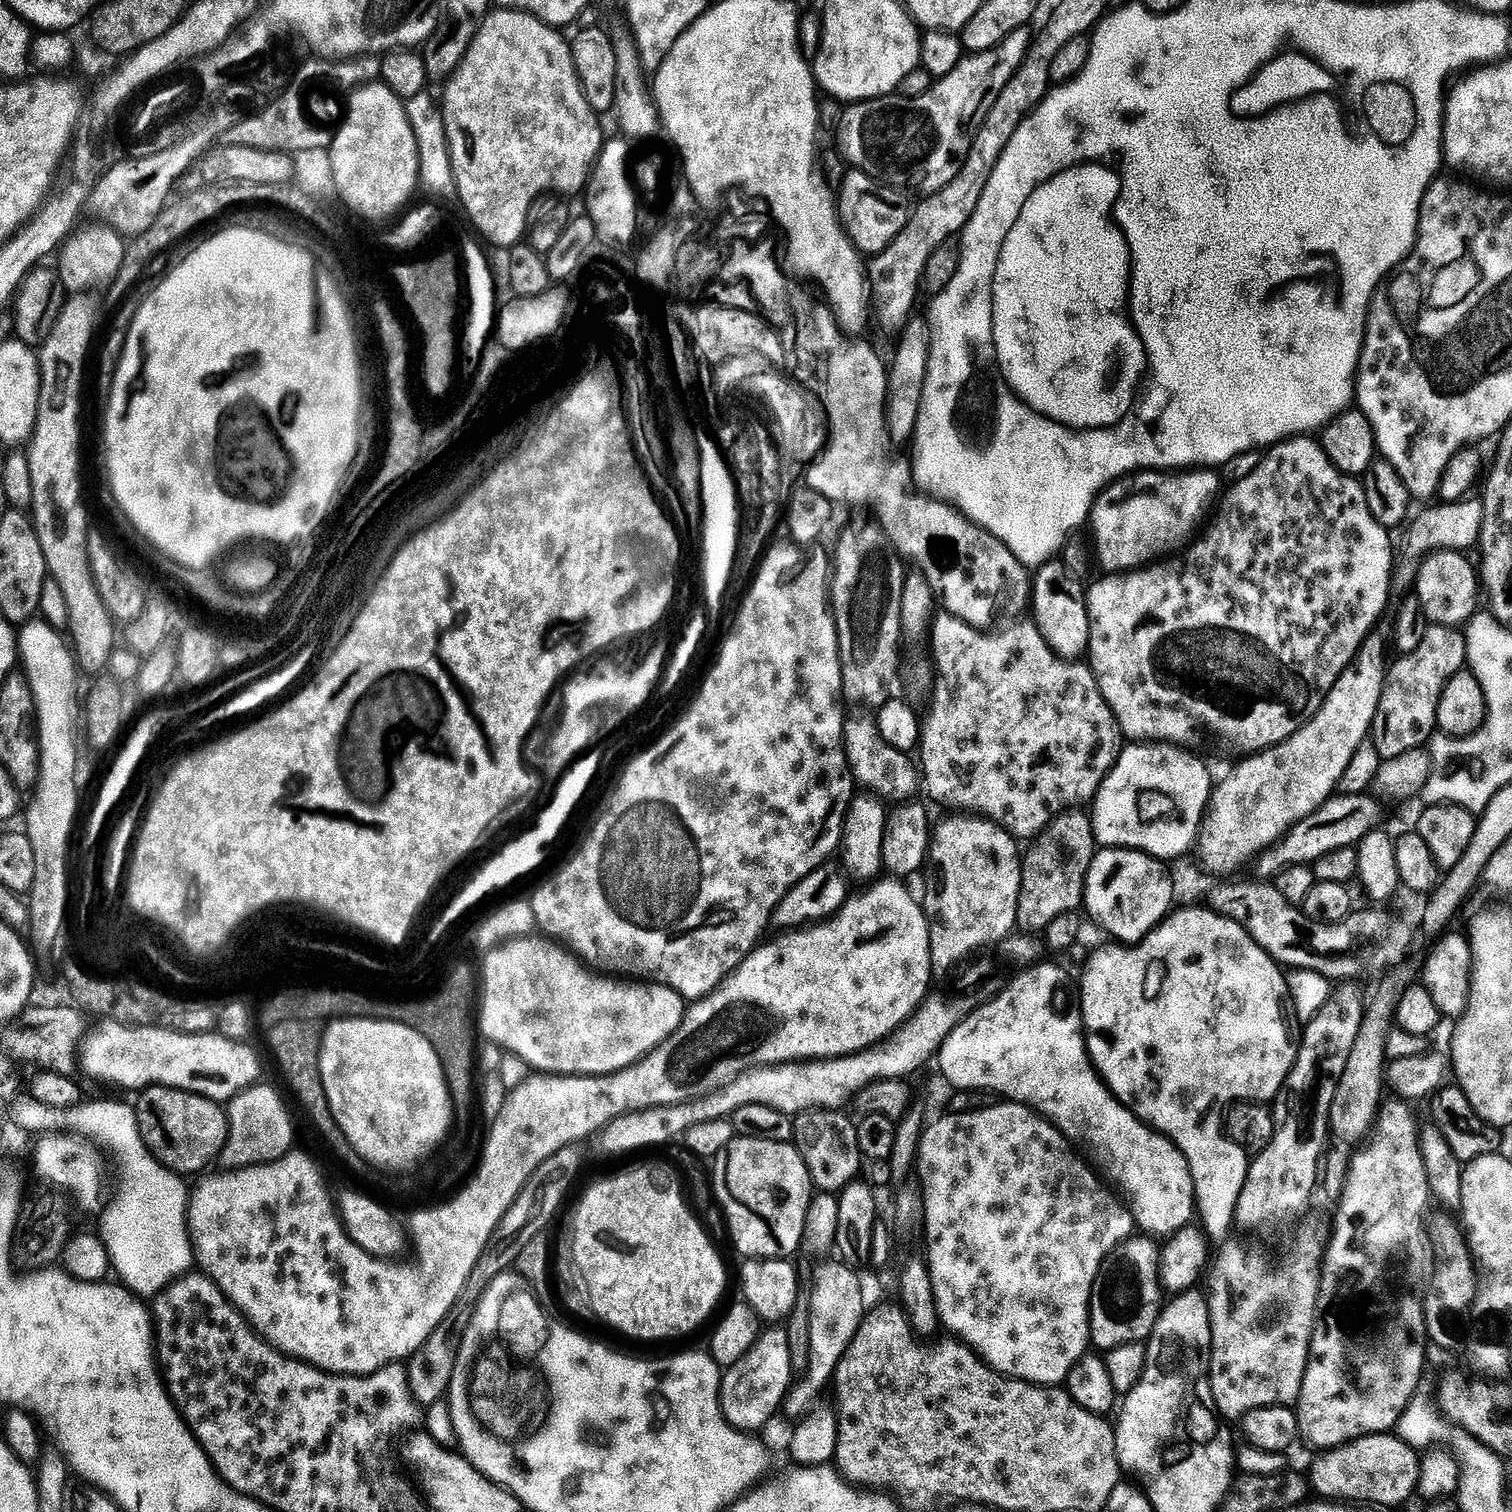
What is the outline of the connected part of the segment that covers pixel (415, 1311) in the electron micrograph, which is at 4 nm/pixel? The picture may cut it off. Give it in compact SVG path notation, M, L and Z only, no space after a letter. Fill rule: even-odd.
M289 1151L287 1156L269 1164L250 1165L237 1168L236 1171L222 1170L218 1172L218 1176L203 1177L205 1180L197 1186L196 1193L187 1201L188 1232L192 1239L194 1260L198 1268L200 1264L199 1271L210 1277L222 1289L228 1302L243 1314L248 1323L268 1343L287 1356L295 1356L297 1360L304 1360L324 1372L335 1372L341 1376L369 1376L370 1373L388 1364L407 1361L407 1356L415 1357L430 1336L436 1332L436 1328L449 1319L456 1304L452 1300L452 1288L432 1288L432 1276L426 1276L424 1271L416 1276L416 1280L392 1280L392 1276L396 1276L396 1269L390 1266L389 1262L387 1264L386 1259L372 1255L352 1241L341 1223L333 1195L331 1198L323 1185L315 1162L306 1153L296 1151Z

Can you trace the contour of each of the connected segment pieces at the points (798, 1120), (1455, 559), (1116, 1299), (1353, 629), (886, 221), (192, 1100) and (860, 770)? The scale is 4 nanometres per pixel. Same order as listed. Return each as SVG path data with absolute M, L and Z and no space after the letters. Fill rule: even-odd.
M811 1110L800 1113L794 1120L796 1126L794 1143L800 1151L800 1157L806 1162L806 1170L810 1174L813 1185L821 1193L839 1193L862 1172L856 1125L850 1120L848 1124L844 1114L840 1110Z
M1447 550L1432 551L1423 557L1419 565L1420 573L1416 576L1414 595L1420 599L1420 611L1429 616L1432 624L1444 624L1447 628L1467 625L1476 615L1476 595L1482 592L1482 584L1478 579L1477 569L1467 560L1467 555Z
M1129 1238L1104 1260L1090 1306L1090 1344L1101 1353L1127 1344L1144 1344L1152 1336L1162 1311L1162 1288L1158 1283L1158 1248L1148 1238Z
M1289 438L1269 447L1258 470L1242 478L1242 482L1231 485L1223 493L1215 512L1211 517L1212 525L1210 520L1203 529L1204 537L1202 532L1195 543L1183 549L1182 554L1130 572L1101 575L1101 580L1087 589L1090 638L1086 656L1102 690L1102 698L1106 698L1121 733L1129 741L1188 746L1193 743L1192 734L1198 734L1198 724L1228 724L1228 728L1234 729L1234 734L1238 734L1249 749L1256 744L1256 736L1260 740L1268 740L1264 742L1279 742L1286 736L1293 736L1324 705L1328 691L1352 665L1362 642L1372 635L1377 627L1376 619L1388 604L1388 595L1392 592L1392 540L1388 537L1391 536L1389 529L1374 522L1374 514L1370 514L1370 506L1366 506L1363 483L1355 476L1339 472L1315 439Z
M848 170L840 188L838 184L838 211L844 232L851 238L852 245L868 258L886 251L894 238L902 234L910 219L910 204L908 208L904 200L888 200L888 192L884 188L887 187L881 181L859 170Z
M163 1086L145 1088L139 1096L140 1101L135 1101L134 1107L140 1136L165 1168L184 1176L191 1172L203 1173L203 1168L219 1157L228 1138L228 1113L217 1101Z
M864 706L851 707L845 715L843 734L851 777L866 787L863 789L887 799L892 798L896 800L894 802L909 801L917 788L919 790L920 778L915 765L912 766L910 762L911 757L905 752L894 750L885 742L881 731L878 730L876 715L871 709Z

